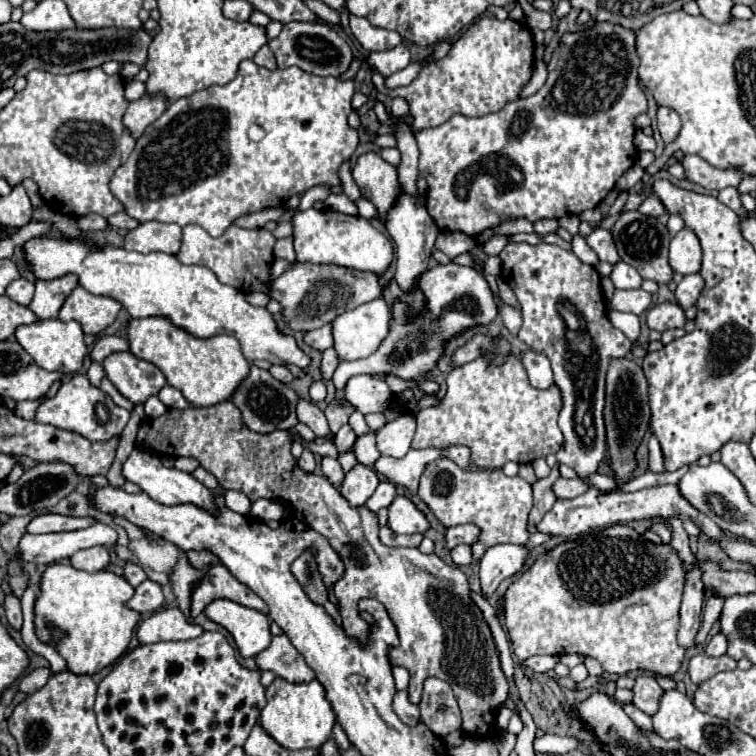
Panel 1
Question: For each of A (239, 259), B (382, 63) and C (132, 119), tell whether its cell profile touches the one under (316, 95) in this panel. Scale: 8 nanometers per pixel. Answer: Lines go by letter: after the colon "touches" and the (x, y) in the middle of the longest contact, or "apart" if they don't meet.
A: touches (206, 230)
B: apart
C: touches (152, 122)

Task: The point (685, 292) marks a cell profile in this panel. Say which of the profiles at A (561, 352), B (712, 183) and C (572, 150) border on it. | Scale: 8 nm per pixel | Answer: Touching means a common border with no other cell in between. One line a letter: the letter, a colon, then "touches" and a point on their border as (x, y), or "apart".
A: apart
B: apart
C: apart

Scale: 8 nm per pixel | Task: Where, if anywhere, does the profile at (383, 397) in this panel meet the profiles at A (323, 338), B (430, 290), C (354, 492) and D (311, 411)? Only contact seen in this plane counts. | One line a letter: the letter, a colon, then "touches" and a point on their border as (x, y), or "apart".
A: apart
B: touches (353, 376)
C: apart
D: apart

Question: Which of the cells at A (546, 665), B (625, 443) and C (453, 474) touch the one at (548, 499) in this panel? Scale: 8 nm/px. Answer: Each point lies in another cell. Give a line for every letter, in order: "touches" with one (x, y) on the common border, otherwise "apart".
A: apart
B: apart
C: touches (532, 505)

